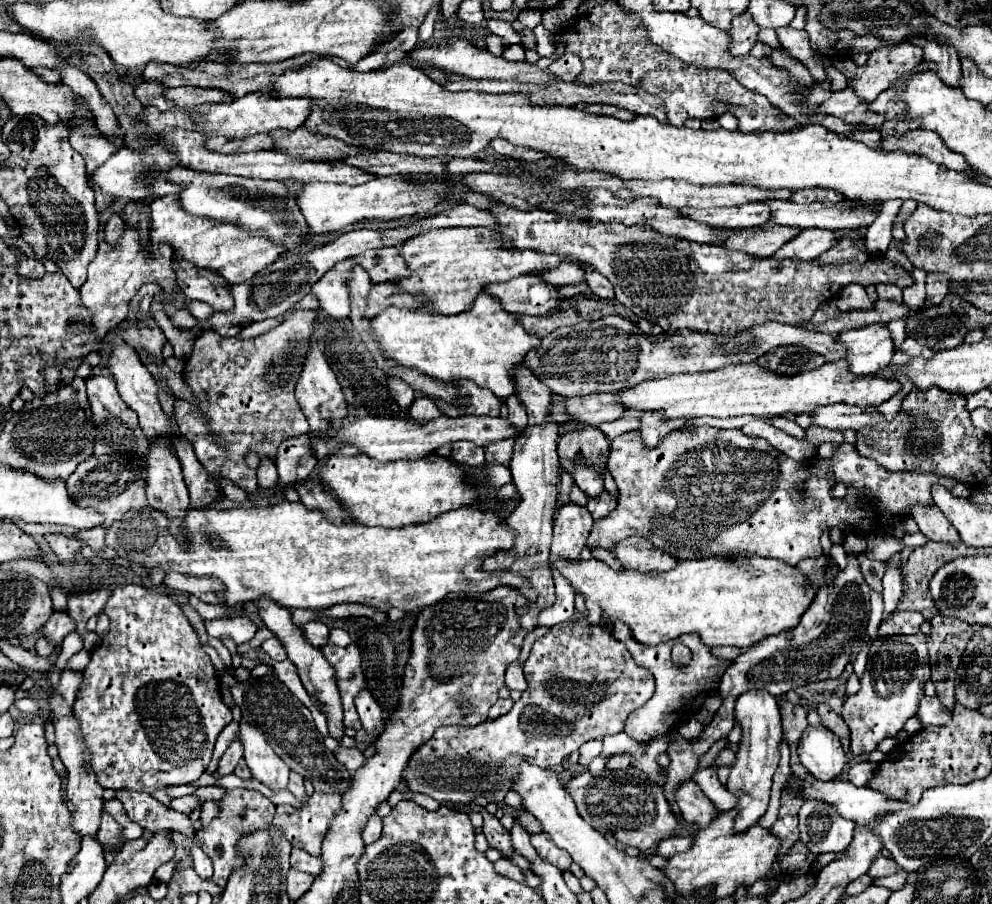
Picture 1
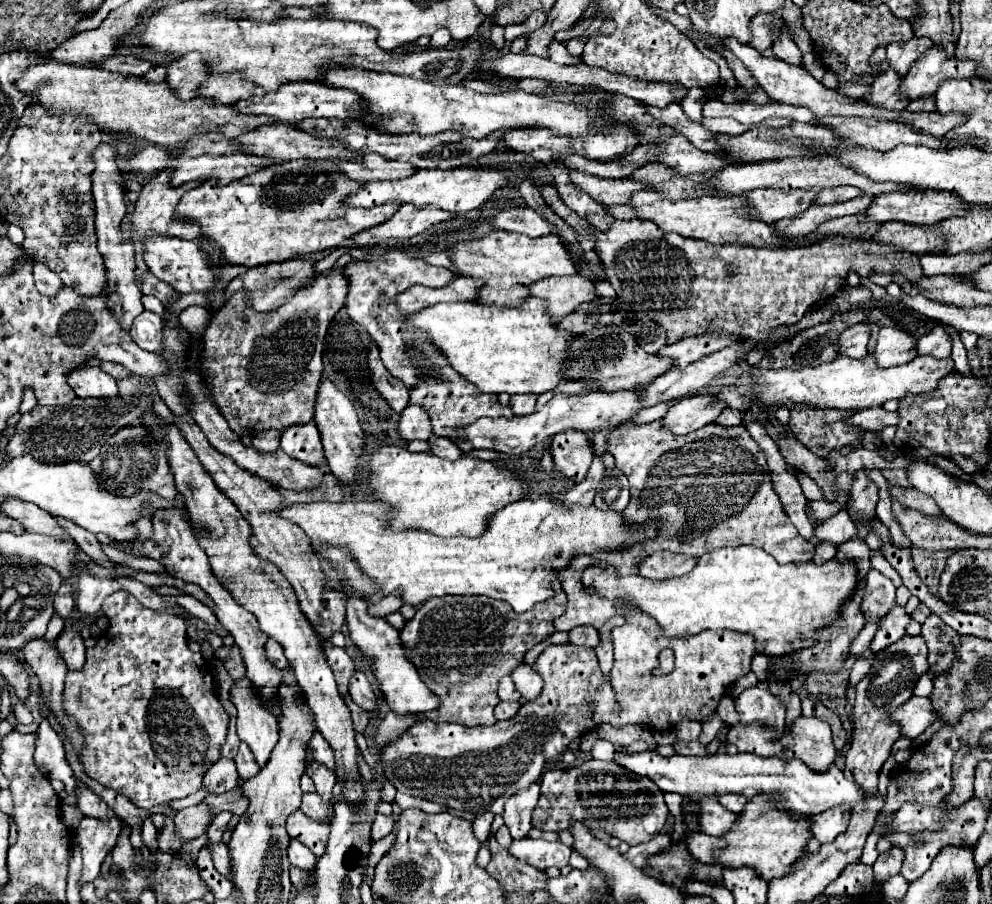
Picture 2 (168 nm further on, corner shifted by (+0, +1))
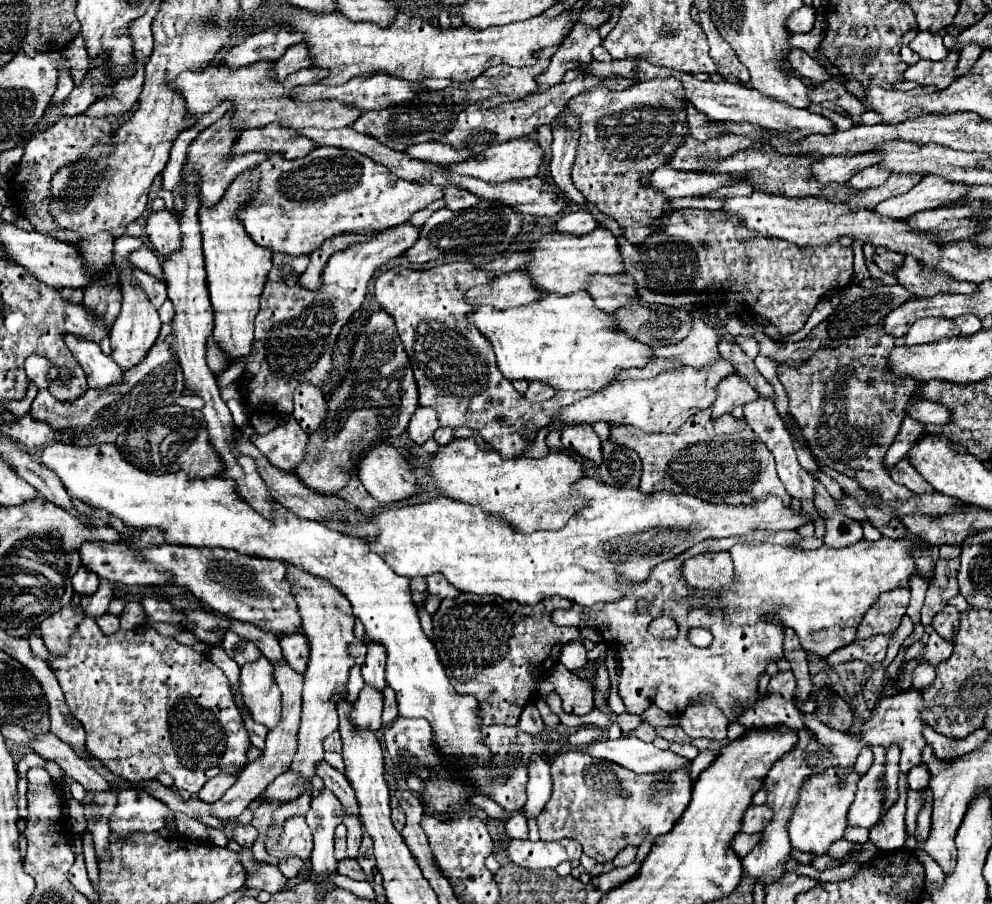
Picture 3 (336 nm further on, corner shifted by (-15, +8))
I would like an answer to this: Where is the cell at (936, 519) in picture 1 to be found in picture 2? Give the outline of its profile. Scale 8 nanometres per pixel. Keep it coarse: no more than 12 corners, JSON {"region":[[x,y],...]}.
{"region":[[894,488],[890,494],[904,508],[934,518],[936,502],[916,488]]}

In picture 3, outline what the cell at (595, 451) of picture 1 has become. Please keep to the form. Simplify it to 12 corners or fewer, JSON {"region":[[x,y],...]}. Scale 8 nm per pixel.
{"region":[[587,423],[567,425],[563,447],[601,463],[601,439]]}

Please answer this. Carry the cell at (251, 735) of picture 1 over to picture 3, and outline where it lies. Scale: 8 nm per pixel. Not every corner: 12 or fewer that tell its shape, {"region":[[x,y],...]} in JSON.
{"region":[[263,655],[241,667],[239,689],[253,719],[273,729],[281,691]]}

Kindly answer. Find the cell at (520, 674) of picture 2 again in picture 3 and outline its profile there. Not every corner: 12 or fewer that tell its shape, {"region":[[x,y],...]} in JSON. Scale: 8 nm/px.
{"region":[[555,665],[549,681],[565,713],[593,709],[593,687]]}

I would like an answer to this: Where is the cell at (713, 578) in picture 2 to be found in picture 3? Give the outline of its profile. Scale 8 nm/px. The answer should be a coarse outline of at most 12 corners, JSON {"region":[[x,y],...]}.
{"region":[[919,535],[813,551],[735,545],[723,603],[773,615],[805,651],[853,643],[907,587]]}

